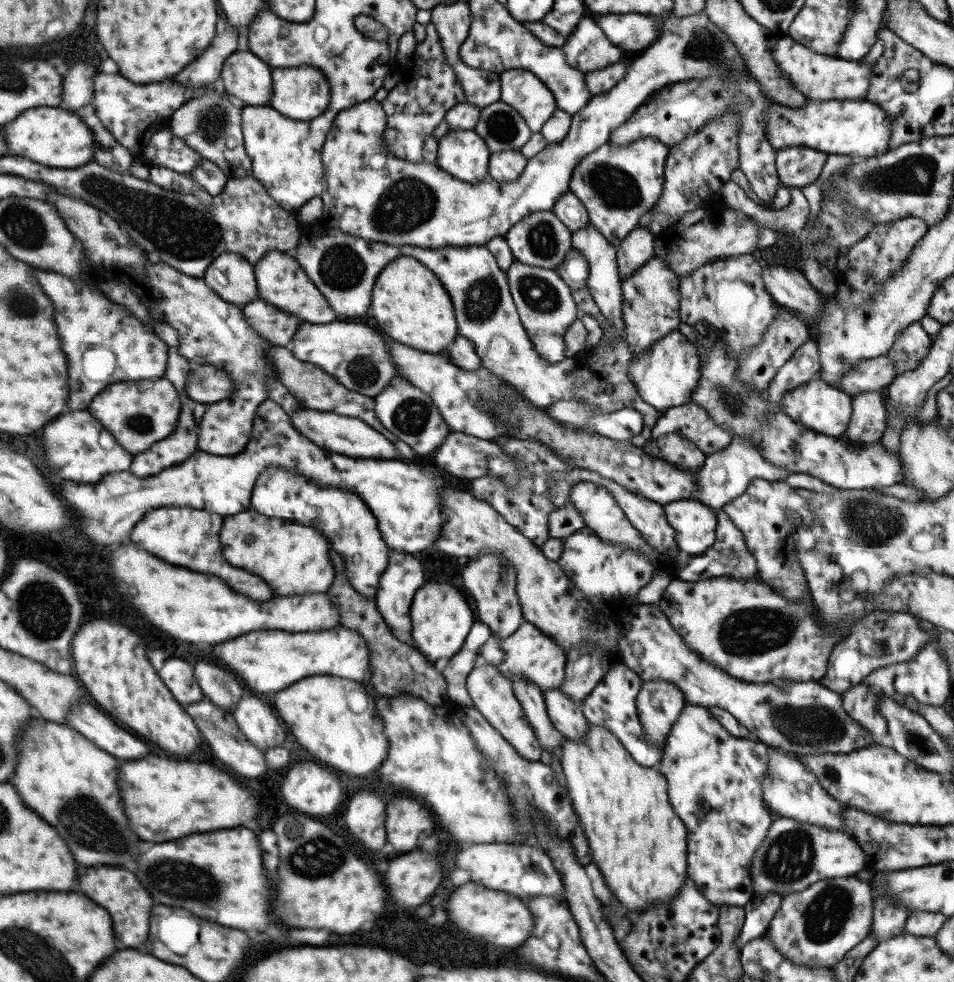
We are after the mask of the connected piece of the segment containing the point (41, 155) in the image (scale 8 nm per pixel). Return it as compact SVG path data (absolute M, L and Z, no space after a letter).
M33 108L29 112L21 112L15 120L3 126L5 154L23 156L49 168L77 168L87 164L91 160L91 140L93 136L89 136L85 124L71 112L59 108Z

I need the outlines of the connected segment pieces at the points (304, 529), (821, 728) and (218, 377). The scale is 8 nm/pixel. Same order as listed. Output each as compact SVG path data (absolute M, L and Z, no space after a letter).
M249 508L241 514L223 517L223 524L219 530L218 538L223 558L227 564L243 568L249 574L255 574L263 578L269 588L273 590L273 596L293 596L307 594L308 592L325 592L334 579L334 570L328 559L331 550L326 538L316 529L305 525L289 522L283 524L279 520L271 520L253 509Z
M656 603L633 605L631 620L626 620L624 613L615 617L615 620L621 626L617 647L622 656L622 663L632 670L642 682L664 680L674 684L684 694L684 700L688 704L726 710L750 732L750 737L769 747L777 747L787 753L795 754L795 756L805 756L825 753L845 754L871 745L868 732L844 713L841 706L842 695L825 688L818 681L792 681L786 686L774 686L771 682L745 682L731 678L720 668L703 660L683 642Z
M193 365L185 381L188 398L202 405L227 398L233 393L233 380L223 369L209 365Z

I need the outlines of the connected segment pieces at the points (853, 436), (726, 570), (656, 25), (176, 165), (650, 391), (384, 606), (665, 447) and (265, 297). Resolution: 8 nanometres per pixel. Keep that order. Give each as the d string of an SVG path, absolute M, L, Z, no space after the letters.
M867 391L850 398L852 411L842 440L856 446L880 440L887 416L884 395L883 391Z
M717 509L716 527L714 530L714 541L703 554L688 556L683 558L683 568L679 572L681 580L705 580L705 578L715 578L715 576L727 576L727 578L744 578L751 580L756 578L757 567L755 559L747 550L742 532L729 520L725 511Z
M635 13L595 18L595 24L603 30L602 33L612 45L638 52L642 52L658 37L661 22L654 16Z
M165 124L149 135L142 156L149 167L163 167L185 174L193 171L203 159L181 139L174 137Z
M672 330L647 351L632 356L627 367L627 378L635 386L637 396L653 408L664 410L690 401L699 381L700 362L696 348L678 330Z
M392 549L389 551L385 570L378 580L374 602L376 609L380 612L391 633L398 631L400 634L406 634L406 636L411 637L409 607L415 591L421 588L421 585L425 582L423 574L425 573L421 571L421 564L411 553Z
M662 434L659 438L650 438L641 448L654 457L666 460L682 471L699 470L704 454L690 441L676 434Z
M266 252L252 267L258 296L267 304L301 318L306 323L325 324L337 318L325 297L315 288L291 253Z

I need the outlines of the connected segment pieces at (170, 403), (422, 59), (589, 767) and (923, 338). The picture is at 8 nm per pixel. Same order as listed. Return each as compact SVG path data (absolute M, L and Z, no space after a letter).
M167 378L120 381L97 393L89 402L89 414L115 438L123 450L140 453L167 438L179 420L180 398Z
M431 22L425 24L425 38L416 43L402 79L388 90L379 103L386 116L387 127L382 130L385 149L397 159L421 162L423 141L443 120L449 108L465 103L464 92L444 57L438 34Z
M590 723L581 741L563 738L557 759L566 780L572 810L589 842L591 862L601 872L603 882L609 886L613 896L625 904L625 908L639 912L647 910L655 902L671 900L685 880L687 832L669 804L665 777L655 767L637 764L606 728Z
M919 321L908 324L893 341L885 356L895 365L897 375L919 367L930 349L932 340L927 337Z

